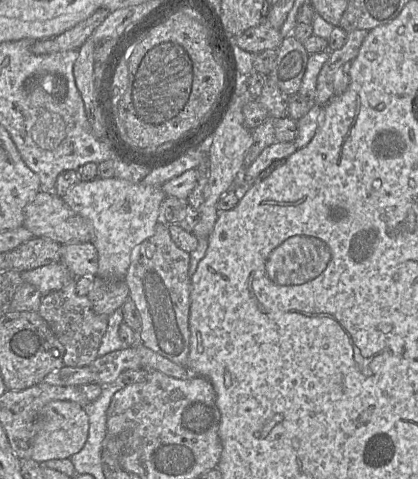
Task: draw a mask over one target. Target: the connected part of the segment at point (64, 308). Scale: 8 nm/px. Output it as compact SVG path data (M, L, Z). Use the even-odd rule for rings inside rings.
M75 281L62 289L42 297L37 311L65 348L64 366L83 367L90 365L98 355L102 338L107 330L108 315L97 314L87 295L76 293Z

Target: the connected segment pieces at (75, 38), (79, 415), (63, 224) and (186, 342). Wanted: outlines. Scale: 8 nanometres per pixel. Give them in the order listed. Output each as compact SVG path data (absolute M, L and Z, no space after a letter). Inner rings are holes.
M105 8L98 9L89 18L66 30L64 33L53 38L34 41L31 51L37 55L43 55L67 50L78 50L108 17L109 13L109 10Z
M51 401L40 410L34 422L31 459L42 463L70 458L84 447L88 431L89 419L83 407L72 401Z
M39 191L34 199L24 208L23 227L29 230L33 237L44 237L60 245L71 243L92 242L94 228L92 223L73 211L54 191Z
M163 221L157 223L153 236L135 246L131 252L131 259L124 280L129 288L132 299L141 316L141 328L138 341L156 353L169 360L187 366L190 351L190 293L191 277L189 275L190 253L179 248L171 238L168 224Z

